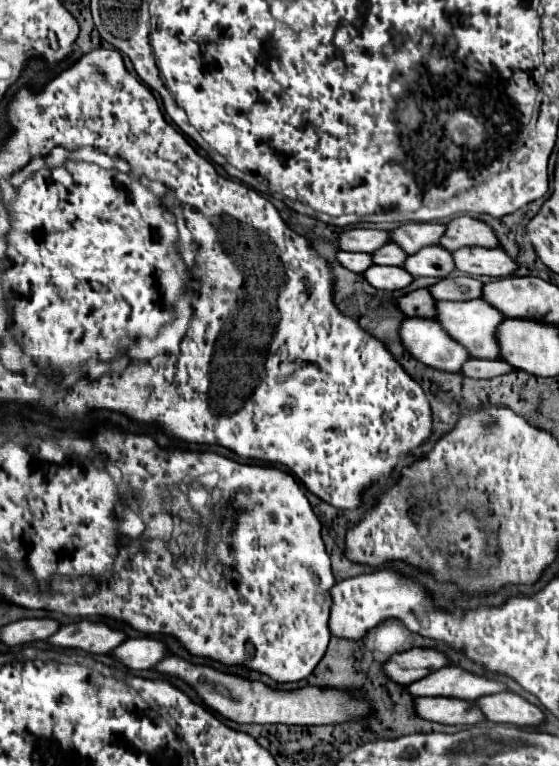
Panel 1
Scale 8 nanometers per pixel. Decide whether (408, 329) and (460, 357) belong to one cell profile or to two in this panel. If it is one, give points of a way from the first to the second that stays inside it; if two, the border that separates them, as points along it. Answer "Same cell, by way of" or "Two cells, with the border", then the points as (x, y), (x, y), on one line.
Same cell, by way of (436, 340)

